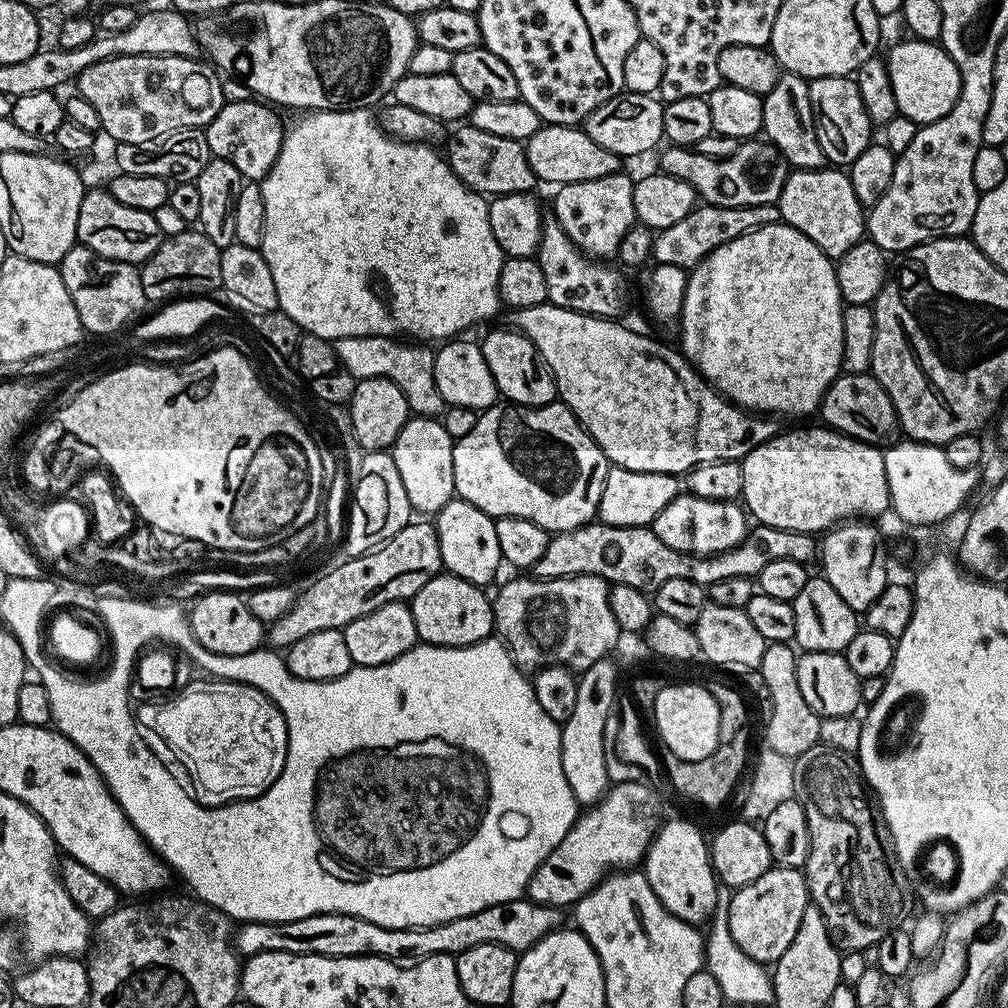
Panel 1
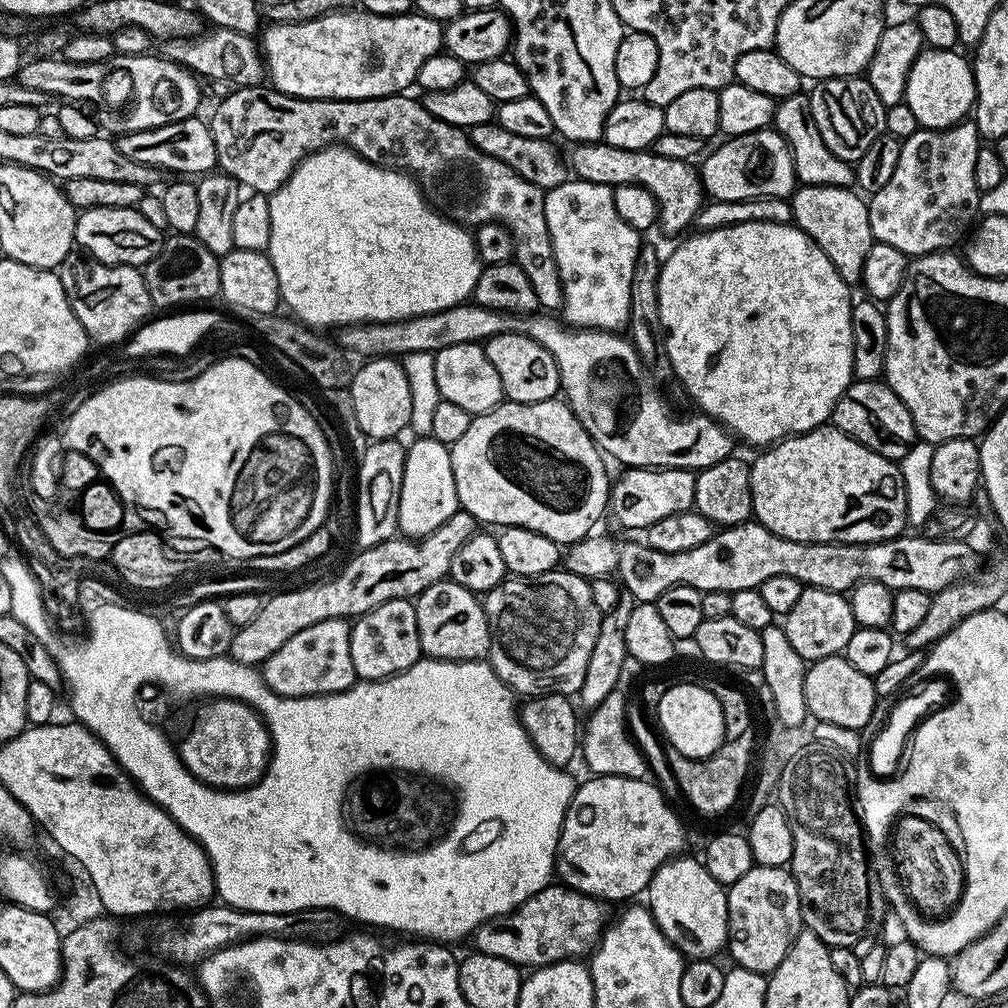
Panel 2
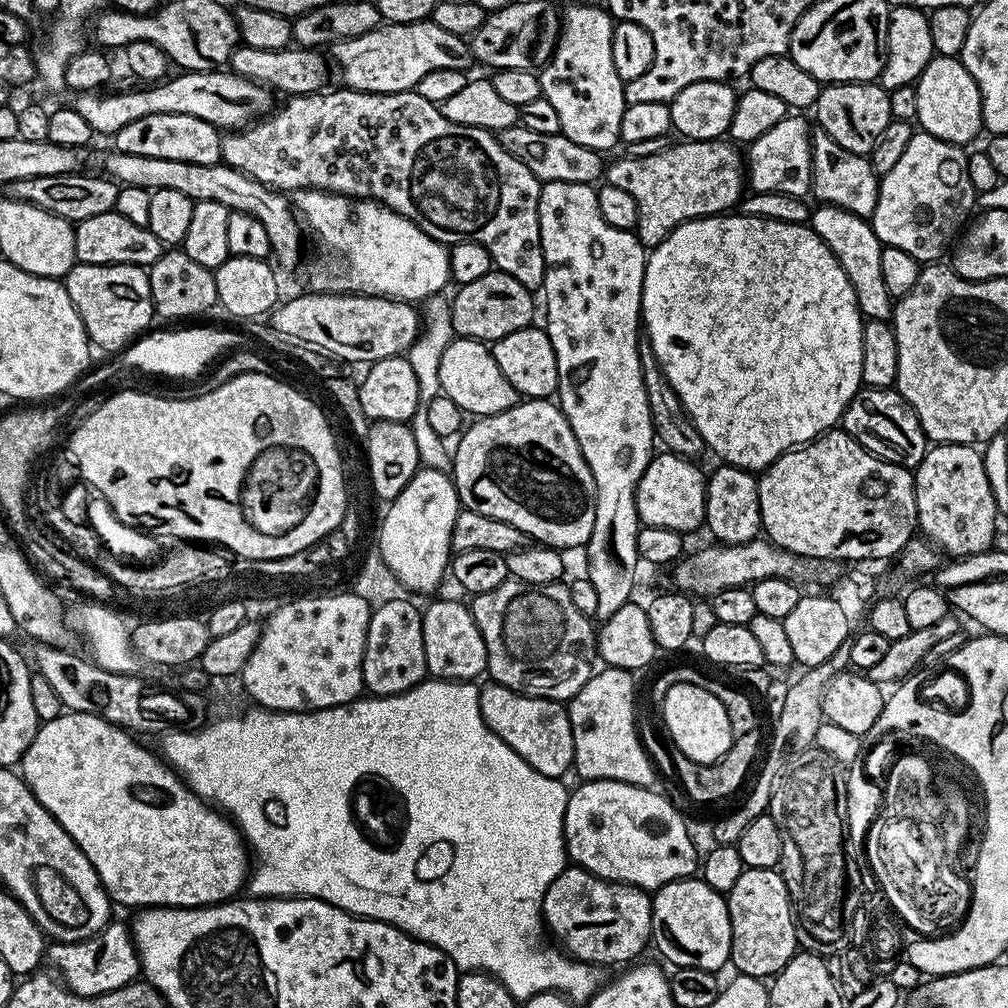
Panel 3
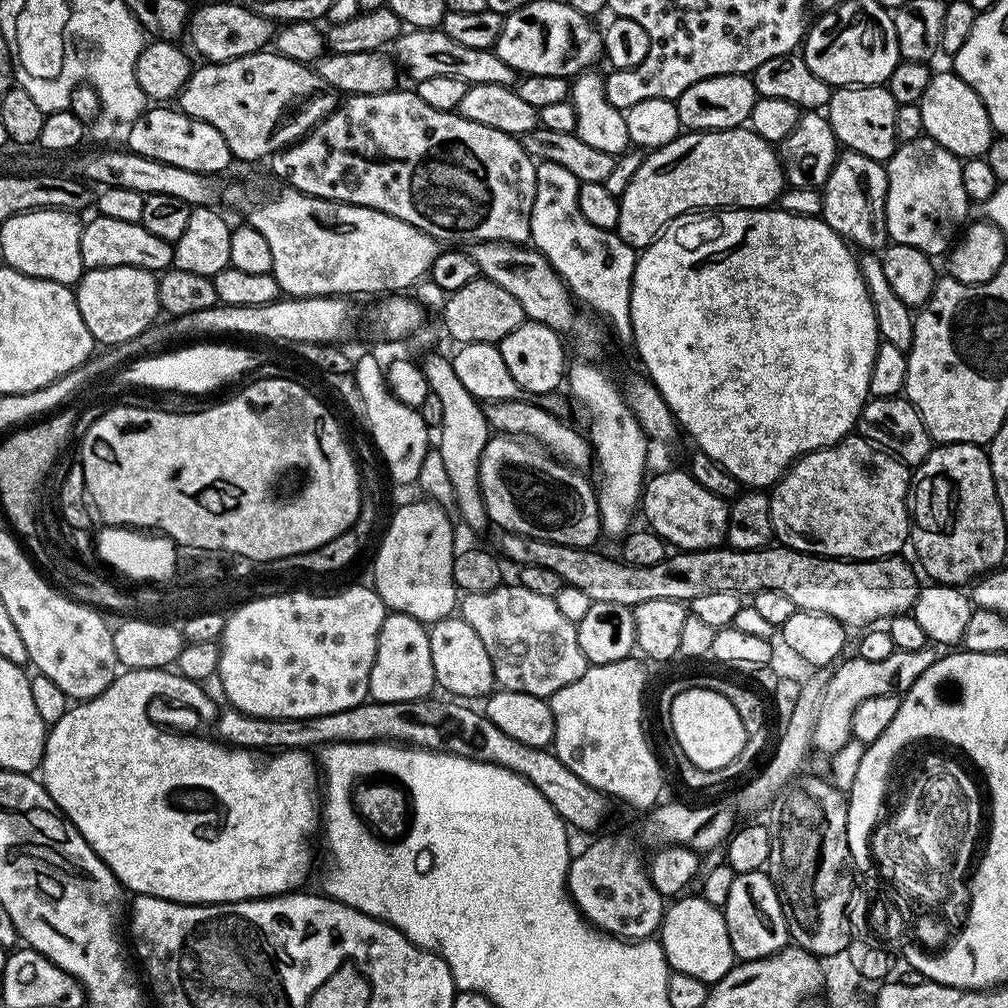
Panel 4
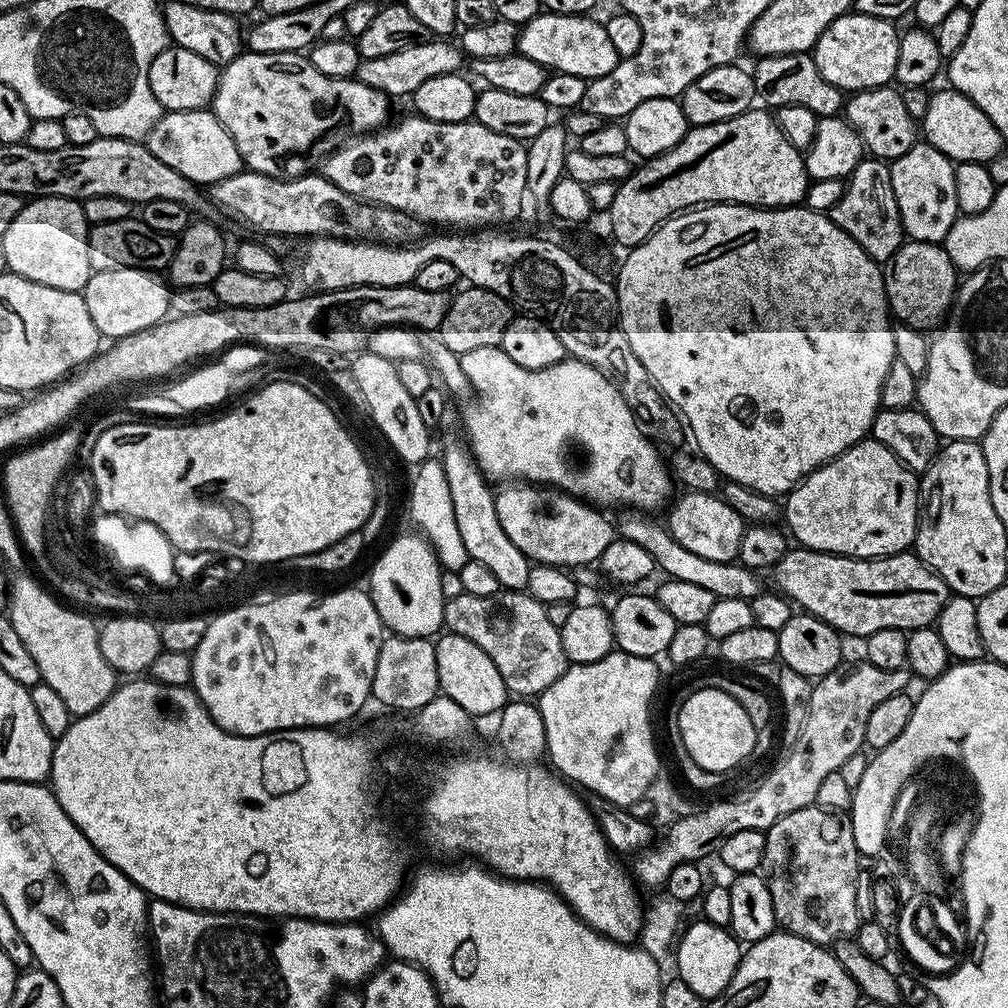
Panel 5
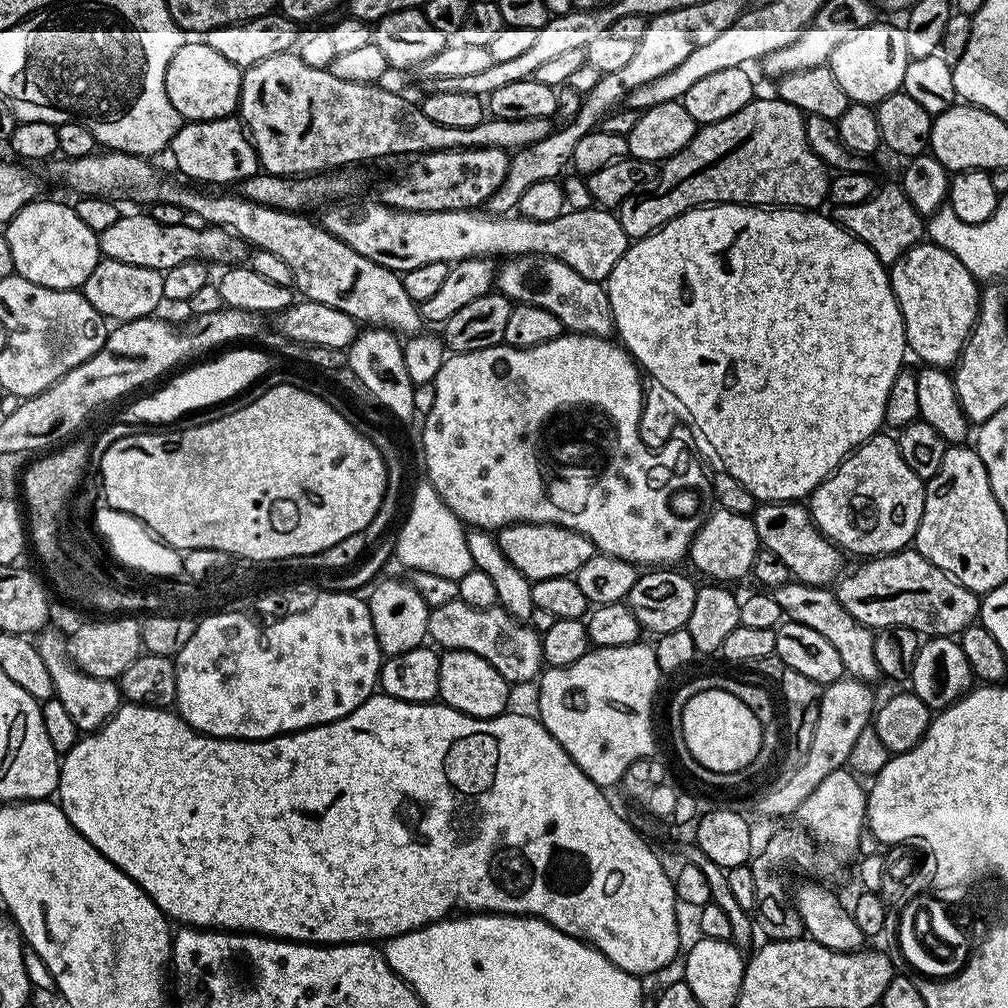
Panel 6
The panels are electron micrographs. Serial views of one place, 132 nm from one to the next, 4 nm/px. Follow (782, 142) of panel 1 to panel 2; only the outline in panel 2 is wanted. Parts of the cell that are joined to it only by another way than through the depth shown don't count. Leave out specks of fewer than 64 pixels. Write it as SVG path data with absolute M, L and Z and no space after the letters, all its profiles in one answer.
M798 91L779 101L776 106L774 127L776 132L788 143L789 150L792 151L796 179L801 185L853 187L853 165L847 160L838 158L838 154L830 151L826 142L822 142L822 134L818 134L818 126L814 122L811 95Z

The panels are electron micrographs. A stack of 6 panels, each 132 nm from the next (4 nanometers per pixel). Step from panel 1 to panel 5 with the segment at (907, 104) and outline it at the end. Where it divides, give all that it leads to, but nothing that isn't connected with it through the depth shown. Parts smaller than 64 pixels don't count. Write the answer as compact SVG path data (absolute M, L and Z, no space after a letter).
M944 86L941 92L933 91L928 98L928 109L922 121L922 132L927 143L932 144L953 162L983 164L993 160L1005 147L1005 140L999 130L986 118L986 114L968 96L963 96L951 86Z

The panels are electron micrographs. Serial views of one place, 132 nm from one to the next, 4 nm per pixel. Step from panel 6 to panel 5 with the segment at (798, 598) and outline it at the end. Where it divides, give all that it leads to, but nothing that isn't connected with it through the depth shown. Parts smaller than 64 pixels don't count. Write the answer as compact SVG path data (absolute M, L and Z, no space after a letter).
M624 514L620 524L618 520L618 536L622 540L638 542L638 546L642 546L642 550L646 550L650 558L654 558L657 569L661 573L665 572L663 574L665 577L691 582L694 586L703 586L704 589L710 590L710 594L714 594L718 600L738 598L750 602L762 591L762 584L756 577L759 575L753 569L743 568L738 562L710 562L710 558L702 558L698 554L693 554L668 533L667 527L661 521L659 524L658 521L652 519L656 518L648 514Z

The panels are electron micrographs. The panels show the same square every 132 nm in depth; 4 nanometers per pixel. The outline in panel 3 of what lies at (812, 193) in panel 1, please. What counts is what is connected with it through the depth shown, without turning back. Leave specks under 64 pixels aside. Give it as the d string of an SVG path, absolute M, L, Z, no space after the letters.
M820 204L811 213L810 227L826 242L828 249L838 258L842 270L846 270L846 278L850 278L850 286L854 286L854 298L860 308L864 320L891 321L894 311L894 298L890 290L886 290L886 281L882 278L882 250L878 234L874 234L871 223L858 214L850 214L850 210L842 210L838 206Z

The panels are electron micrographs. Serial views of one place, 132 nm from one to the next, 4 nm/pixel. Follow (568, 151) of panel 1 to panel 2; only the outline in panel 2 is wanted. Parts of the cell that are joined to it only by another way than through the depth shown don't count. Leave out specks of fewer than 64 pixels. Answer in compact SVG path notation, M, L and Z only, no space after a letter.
M603 142L594 144L577 144L571 149L570 172L575 179L589 180L599 184L637 184L656 199L658 228L668 236L679 237L683 228L693 225L698 213L706 203L704 184L699 171L686 160L662 158L654 150L622 150Z

